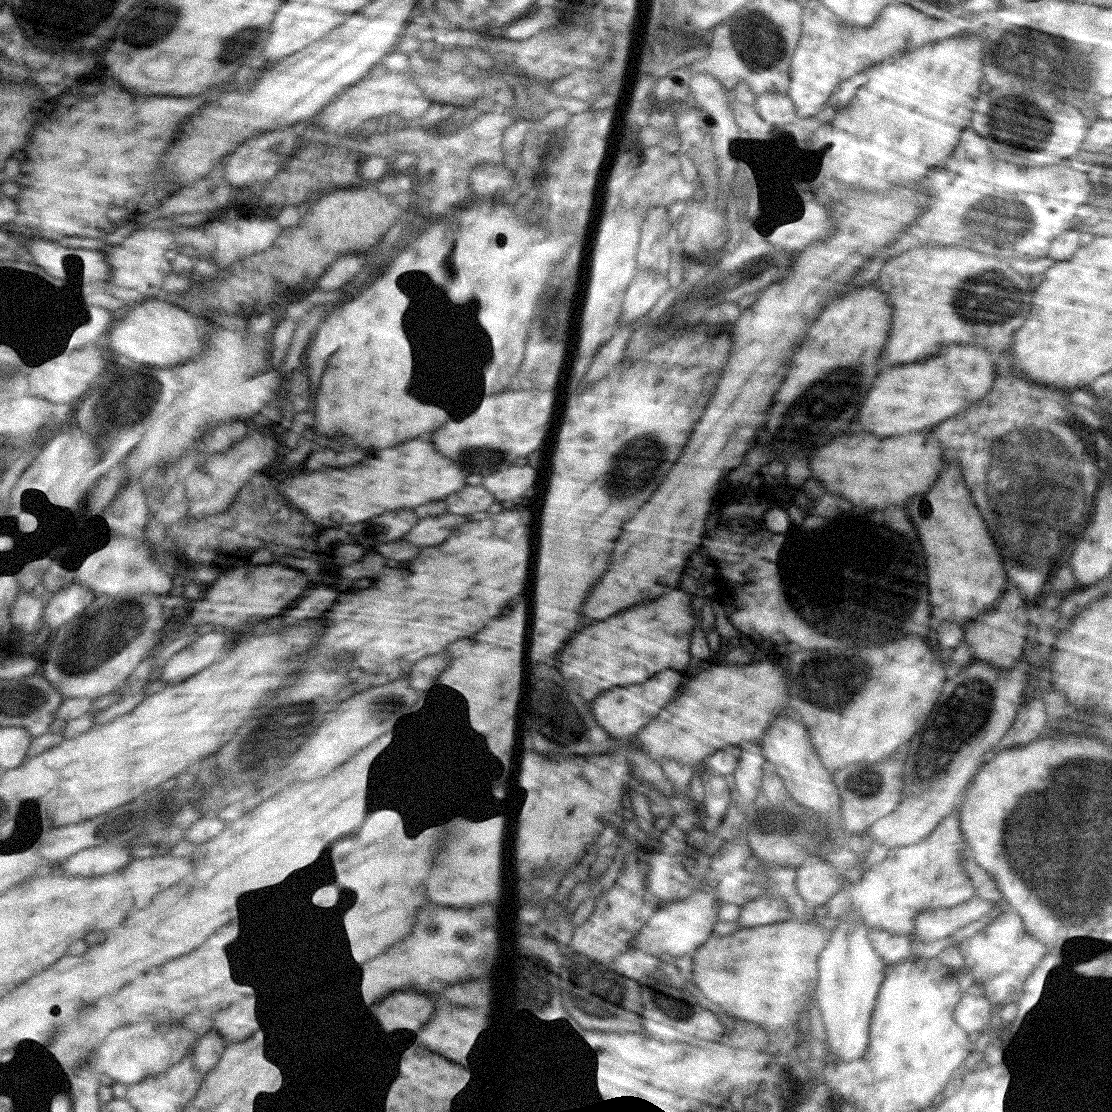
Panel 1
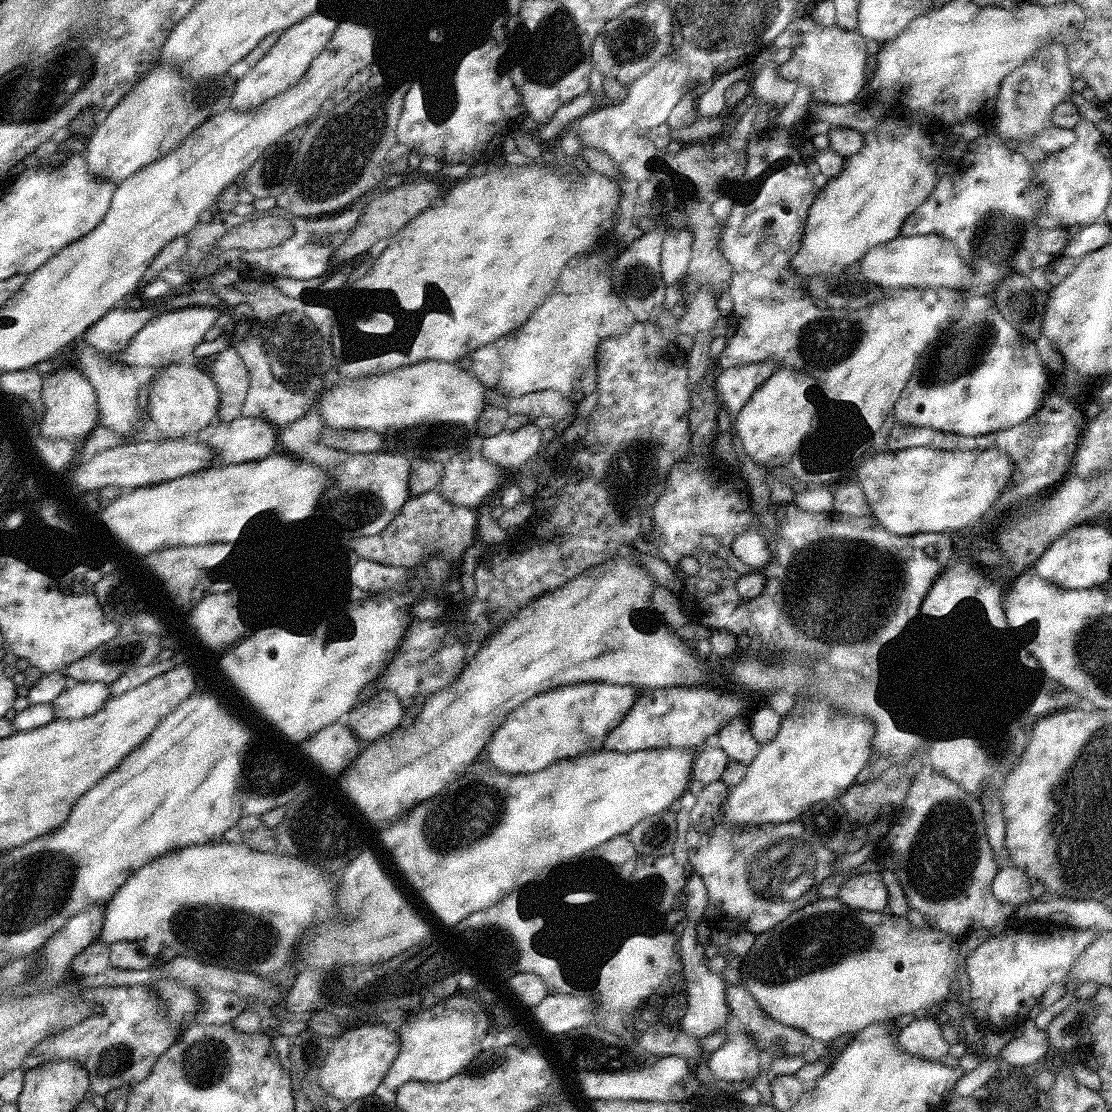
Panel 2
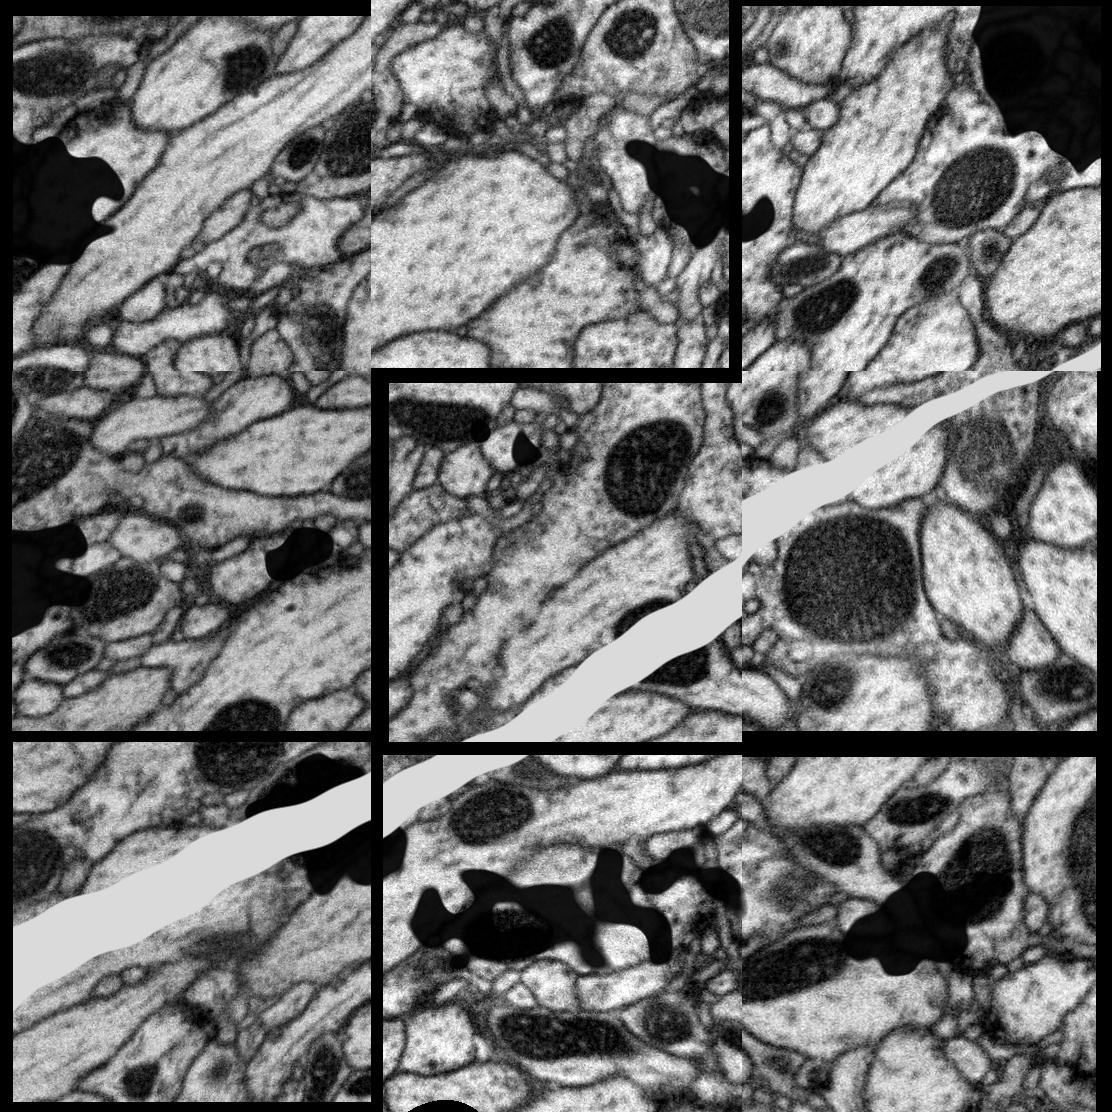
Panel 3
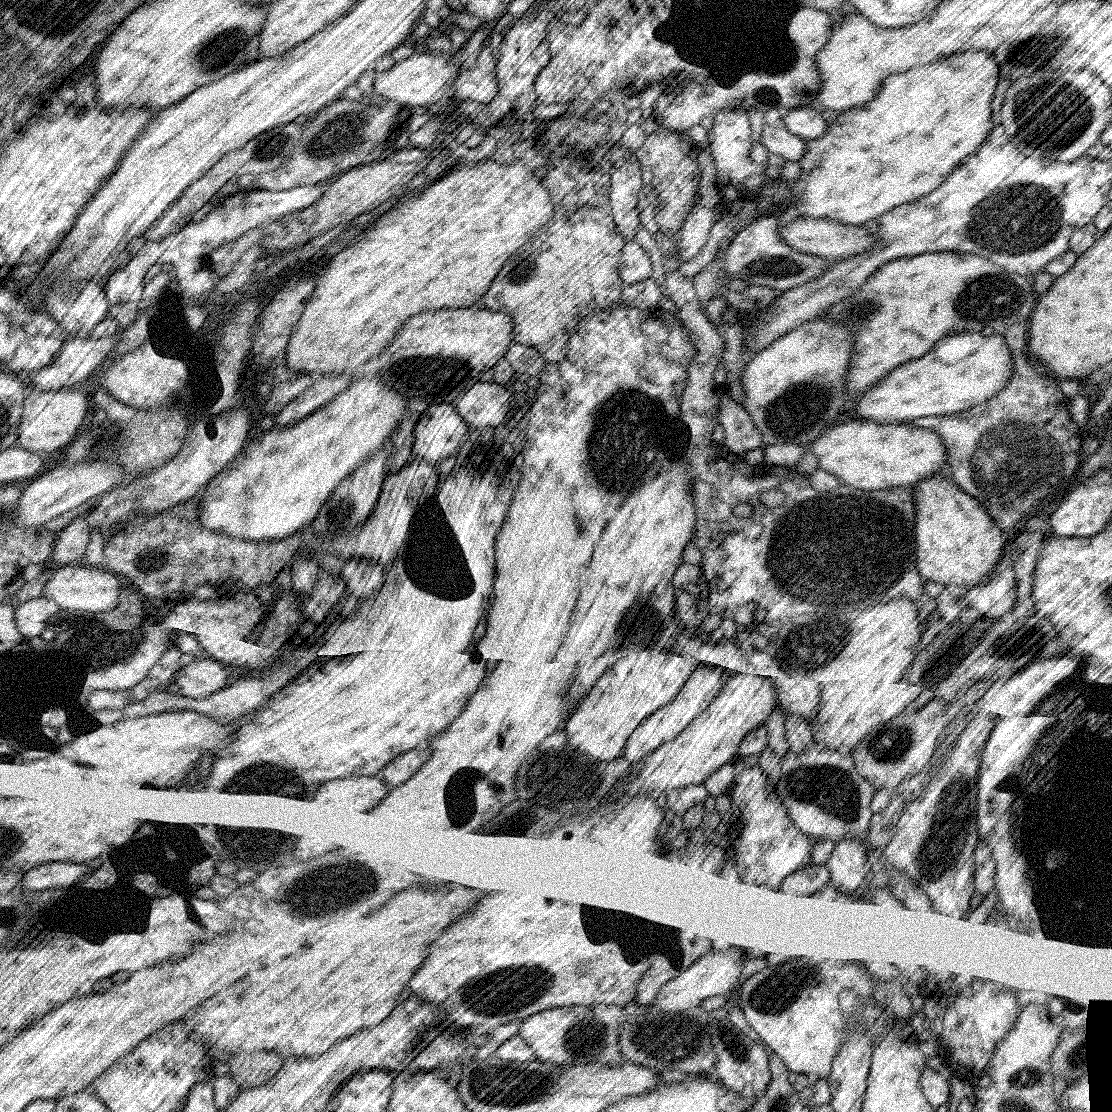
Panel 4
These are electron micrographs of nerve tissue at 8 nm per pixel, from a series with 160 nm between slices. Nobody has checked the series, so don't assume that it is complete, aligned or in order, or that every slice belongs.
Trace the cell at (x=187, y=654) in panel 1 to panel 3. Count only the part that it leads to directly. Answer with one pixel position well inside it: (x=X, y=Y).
(x=198, y=622)

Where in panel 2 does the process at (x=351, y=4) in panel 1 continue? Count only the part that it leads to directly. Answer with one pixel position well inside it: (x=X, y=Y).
(x=280, y=69)

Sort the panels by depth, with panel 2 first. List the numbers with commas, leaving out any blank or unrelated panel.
2, 3, 4, 1

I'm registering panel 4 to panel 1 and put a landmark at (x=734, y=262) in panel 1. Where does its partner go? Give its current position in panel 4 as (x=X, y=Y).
(x=710, y=264)

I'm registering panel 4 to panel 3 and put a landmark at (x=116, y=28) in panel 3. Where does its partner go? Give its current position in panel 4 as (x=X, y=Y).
(x=65, y=27)

